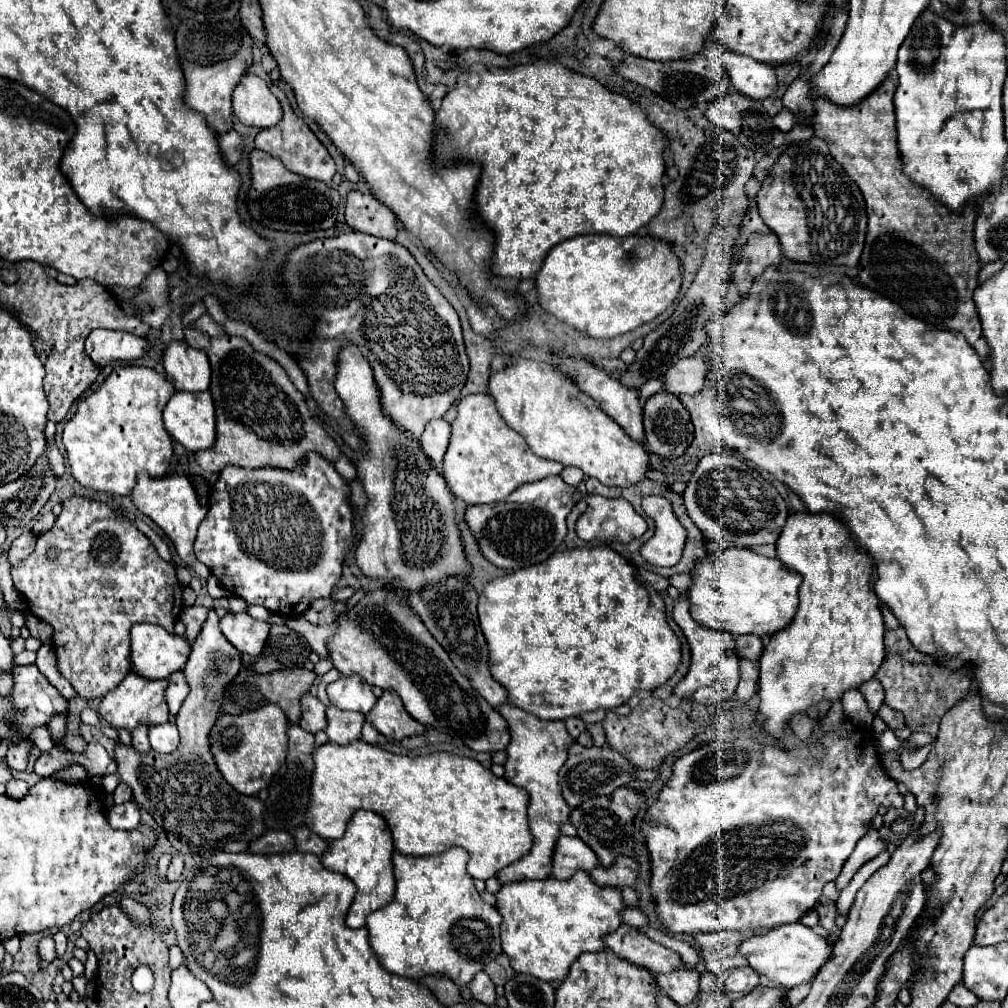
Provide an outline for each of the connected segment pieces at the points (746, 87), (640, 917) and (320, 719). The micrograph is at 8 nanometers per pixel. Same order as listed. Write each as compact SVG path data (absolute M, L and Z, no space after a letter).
M715 41L705 43L703 55L709 63L721 63L731 77L731 85L747 97L763 99L769 97L777 87L775 71L767 63L759 63L747 55L737 55Z
M623 907L619 915L621 915L621 921L625 925L631 925L631 927L643 927L643 925L647 925L647 917L637 907Z
M305 693L305 697L301 697L299 725L309 733L325 729L325 705L315 695Z

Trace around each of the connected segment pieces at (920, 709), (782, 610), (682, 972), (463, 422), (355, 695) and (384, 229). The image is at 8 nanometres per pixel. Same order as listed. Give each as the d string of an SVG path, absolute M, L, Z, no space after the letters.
M903 627L885 631L885 659L875 675L885 689L885 703L905 715L905 723L911 731L937 731L941 717L973 689L973 667L949 669L935 661L935 657L919 653Z
M727 547L727 549L719 551L717 555L703 557L695 563L695 569L691 569L691 585L685 593L691 603L691 609L689 609L691 617L699 625L729 631L733 635L751 633L751 635L765 637L765 635L777 633L779 629L787 627L787 623L791 623L791 619L797 611L797 605L799 605L799 601L797 601L799 585L801 585L801 575L787 569L781 561L763 557L751 549Z
M681 967L671 973L655 975L657 985L681 1007L689 1005L697 997L699 979L701 979L701 973L697 969L689 969L689 967Z
M467 395L457 401L457 419L451 425L451 441L443 459L443 477L457 499L469 505L505 501L523 483L559 475L563 465L531 453L521 433L515 433L499 415L491 395Z
M359 675L351 677L339 677L337 681L327 685L327 695L331 705L335 705L341 711L359 711L369 713L375 705L377 697L371 691L371 685L363 681Z
M359 189L347 193L345 221L355 231L383 239L395 239L399 231L395 213L385 203L375 199L373 193L363 193Z

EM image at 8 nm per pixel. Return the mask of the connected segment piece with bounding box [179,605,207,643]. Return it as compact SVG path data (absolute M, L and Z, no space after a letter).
M193 605L193 607L187 607L187 609L183 611L183 615L179 617L179 621L185 623L185 629L187 629L185 639L187 639L189 643L195 641L195 637L197 637L197 633L199 633L199 629L201 629L201 625L203 625L205 619L207 619L207 609L205 609L205 607Z

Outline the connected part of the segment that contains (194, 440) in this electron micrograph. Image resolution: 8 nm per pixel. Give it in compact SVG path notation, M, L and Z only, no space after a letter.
M175 391L165 405L163 421L187 451L209 449L215 443L215 407L209 391Z

